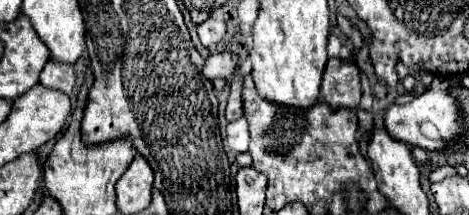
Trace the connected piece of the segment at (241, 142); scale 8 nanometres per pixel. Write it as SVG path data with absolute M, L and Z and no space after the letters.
M246 118L230 122L226 126L226 134L228 134L228 146L234 152L248 152L248 124L246 124Z

